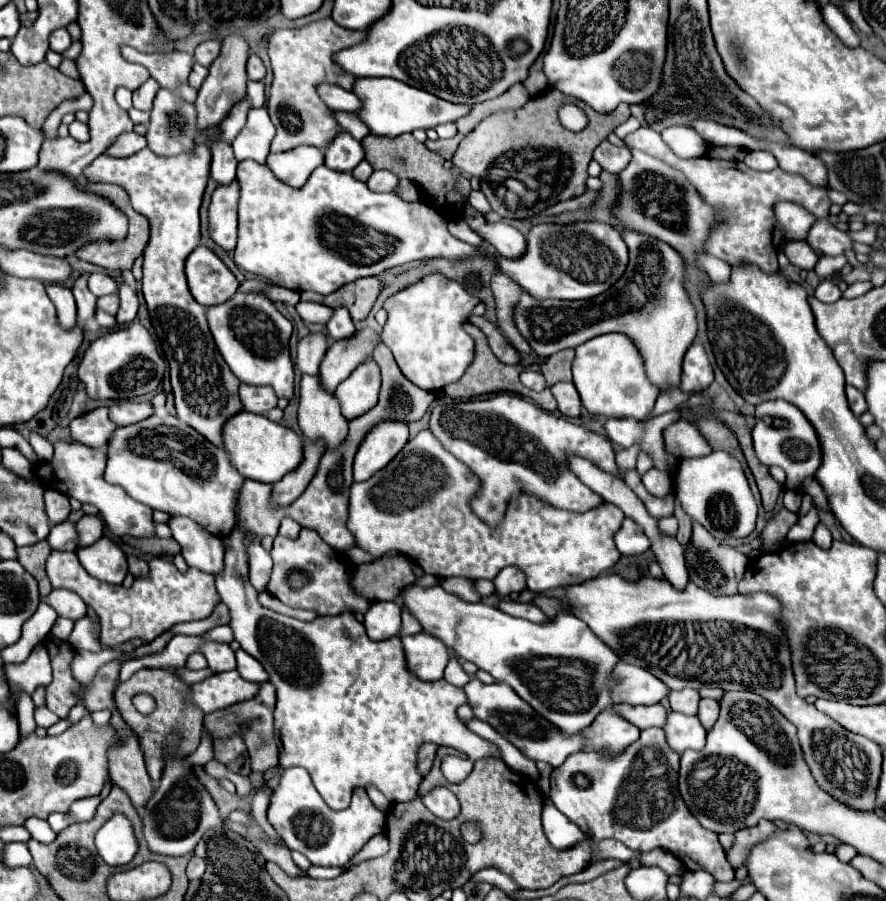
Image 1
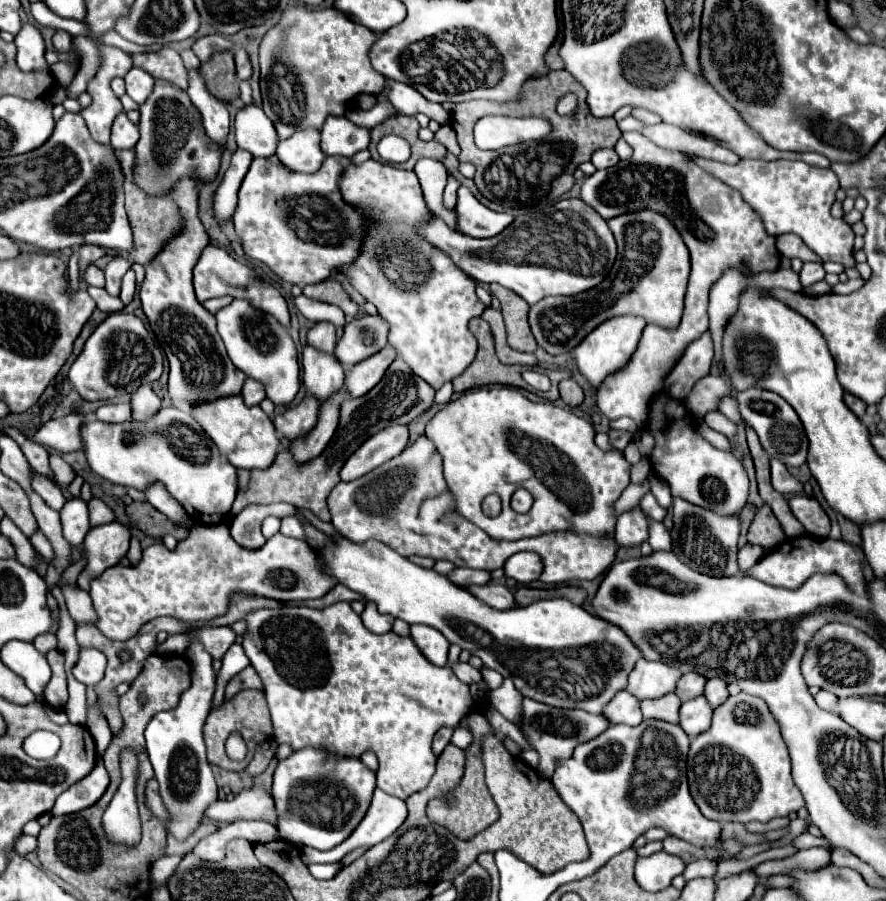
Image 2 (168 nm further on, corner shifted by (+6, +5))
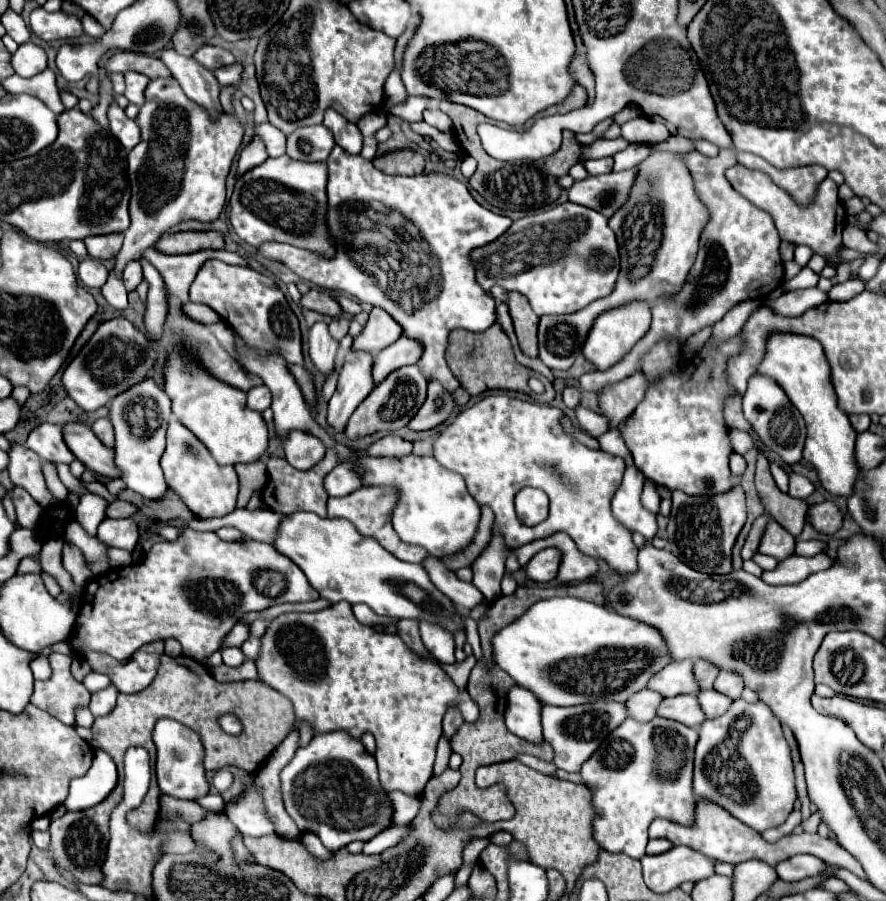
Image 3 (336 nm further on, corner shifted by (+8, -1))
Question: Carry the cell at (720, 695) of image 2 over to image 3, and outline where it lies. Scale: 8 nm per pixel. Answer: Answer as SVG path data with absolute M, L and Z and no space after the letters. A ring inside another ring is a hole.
M719 673L713 685L715 691L727 695L729 699L739 699L743 685L741 685L741 677L737 677L737 673Z

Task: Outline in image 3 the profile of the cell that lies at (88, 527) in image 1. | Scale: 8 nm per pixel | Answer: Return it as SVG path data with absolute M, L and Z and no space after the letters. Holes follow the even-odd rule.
M115 501L107 507L107 519L123 519L137 513L137 507L127 501Z

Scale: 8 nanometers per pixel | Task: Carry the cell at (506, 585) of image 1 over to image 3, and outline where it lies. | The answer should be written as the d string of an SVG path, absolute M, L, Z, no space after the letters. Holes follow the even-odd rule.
M557 549L539 551L539 553L533 557L533 561L529 561L529 563L523 567L527 579L529 579L529 581L535 581L535 583L553 581L553 577L557 575L559 559L561 559L561 557L557 557Z

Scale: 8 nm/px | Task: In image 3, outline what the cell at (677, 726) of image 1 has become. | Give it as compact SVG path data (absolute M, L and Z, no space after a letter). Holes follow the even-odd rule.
M713 689L701 691L701 693L697 695L697 699L699 699L699 705L701 705L701 711L705 713L705 719L715 719L715 717L719 717L719 715L725 713L725 709L733 703L733 701L729 701L729 697L721 695L721 693L713 691Z

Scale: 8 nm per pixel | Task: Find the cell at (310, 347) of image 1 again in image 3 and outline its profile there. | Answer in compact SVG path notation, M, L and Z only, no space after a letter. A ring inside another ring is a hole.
M335 317L329 323L329 333L335 341L341 341L347 335L347 329L349 329L349 319L347 317Z

